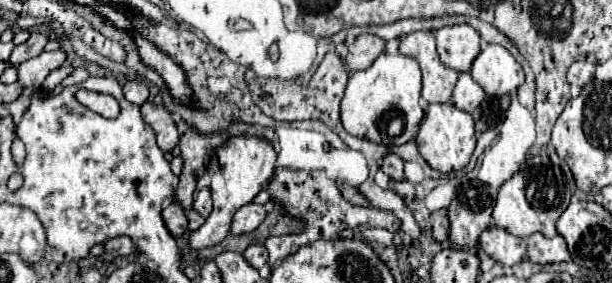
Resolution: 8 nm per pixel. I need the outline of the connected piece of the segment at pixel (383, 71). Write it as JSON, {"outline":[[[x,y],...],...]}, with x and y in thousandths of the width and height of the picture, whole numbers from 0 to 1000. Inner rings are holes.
{"outline":[[[626,184],[600,247],[587,247],[574,261],[557,360],[557,424],[570,473],[629,516],[655,516],[665,509],[668,495],[678,495],[691,410],[694,389],[688,375],[688,254],[685,254],[685,226],[675,205],[658,191]],[[632,396],[652,396],[662,417],[658,473],[649,488],[636,488],[619,452],[619,424]]]}

